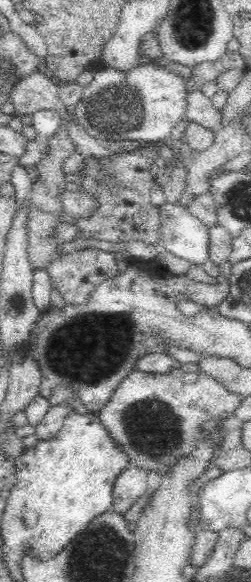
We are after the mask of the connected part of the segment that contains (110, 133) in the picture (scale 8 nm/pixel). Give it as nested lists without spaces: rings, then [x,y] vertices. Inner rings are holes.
[[[150,61],[130,72],[106,67],[98,70],[92,82],[83,88],[74,114],[89,136],[107,144],[127,140],[166,142],[186,112],[187,92],[184,77]]]

